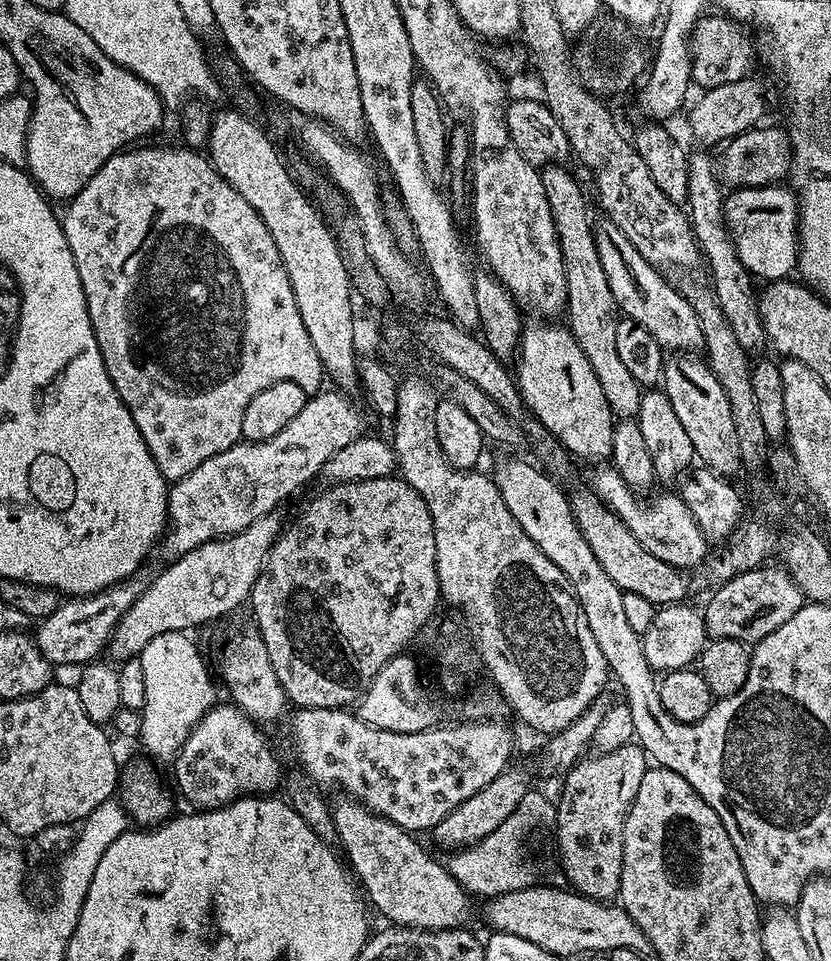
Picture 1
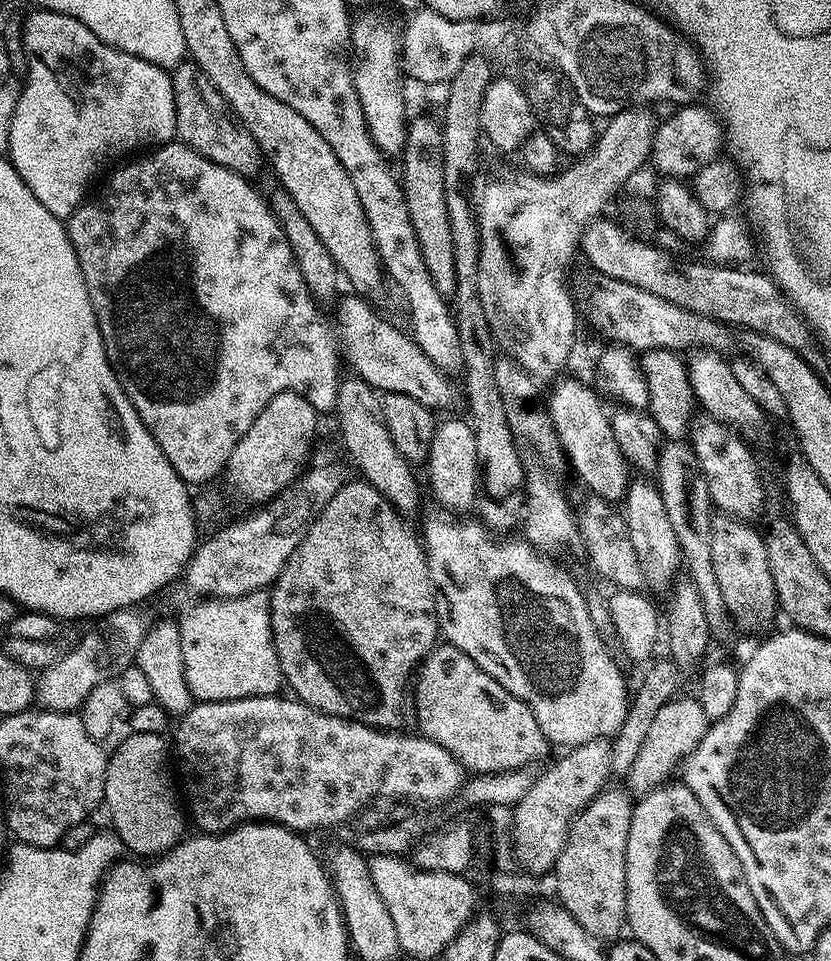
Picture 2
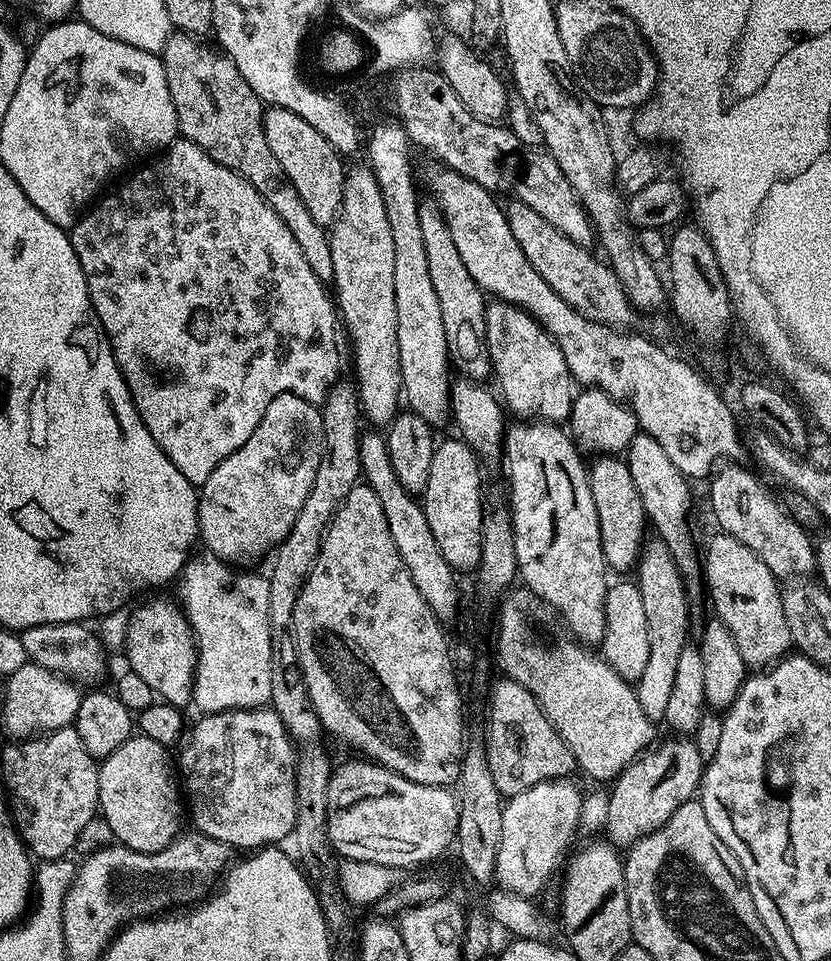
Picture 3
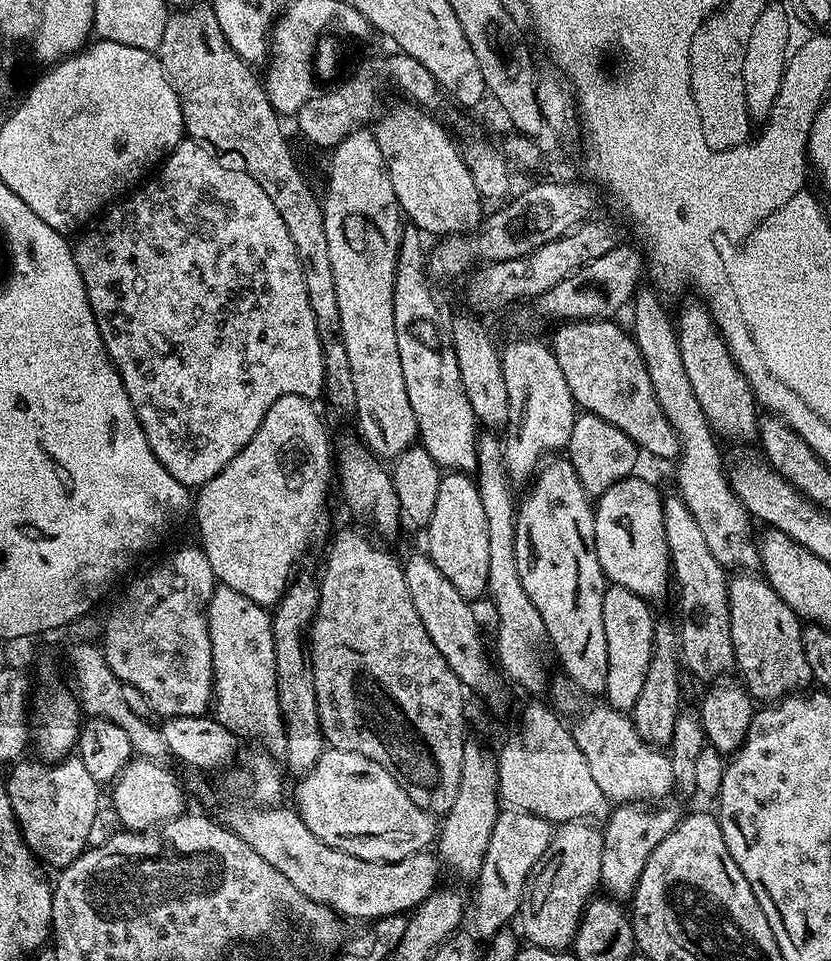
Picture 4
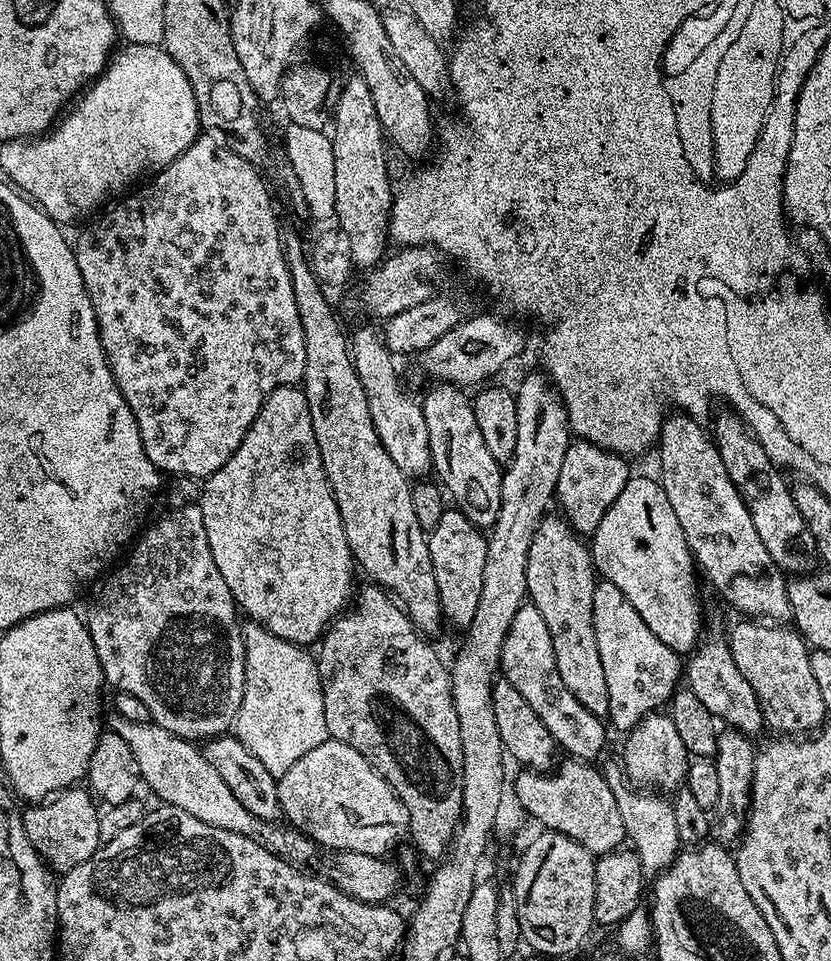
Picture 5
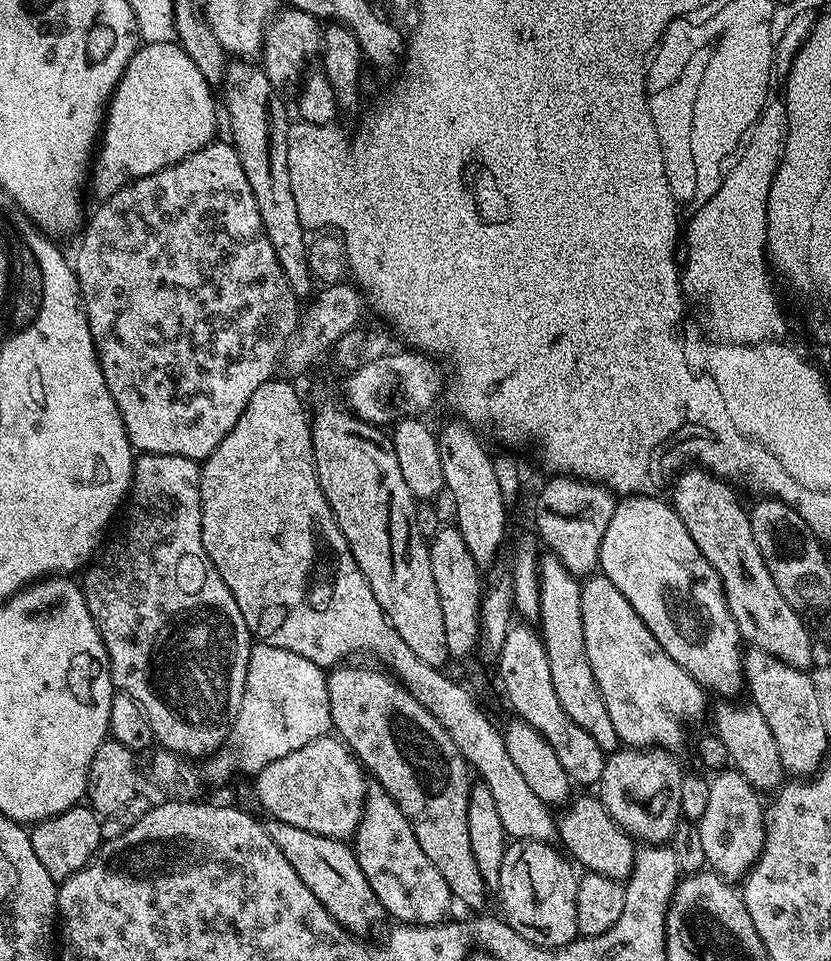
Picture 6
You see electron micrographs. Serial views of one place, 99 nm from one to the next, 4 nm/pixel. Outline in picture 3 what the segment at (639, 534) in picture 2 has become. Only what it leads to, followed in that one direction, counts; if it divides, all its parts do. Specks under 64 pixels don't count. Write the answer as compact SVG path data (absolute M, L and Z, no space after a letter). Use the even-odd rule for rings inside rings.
M659 538L645 539L634 569L634 583L642 594L642 607L646 613L646 631L650 641L650 655L646 667L642 670L642 678L635 681L634 687L642 710L653 722L660 722L666 714L666 705L674 687L680 655L690 644L688 602L684 594L686 582L666 542Z

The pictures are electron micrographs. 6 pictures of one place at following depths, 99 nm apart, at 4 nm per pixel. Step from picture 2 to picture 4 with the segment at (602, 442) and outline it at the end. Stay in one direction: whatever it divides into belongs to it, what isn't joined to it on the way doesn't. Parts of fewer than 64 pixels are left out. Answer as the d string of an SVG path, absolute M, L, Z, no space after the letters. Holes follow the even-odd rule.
M633 474L614 482L610 490L603 492L595 501L596 557L605 577L612 584L638 594L643 600L655 602L670 592L664 502L662 492L650 481L639 480L638 477L639 475Z

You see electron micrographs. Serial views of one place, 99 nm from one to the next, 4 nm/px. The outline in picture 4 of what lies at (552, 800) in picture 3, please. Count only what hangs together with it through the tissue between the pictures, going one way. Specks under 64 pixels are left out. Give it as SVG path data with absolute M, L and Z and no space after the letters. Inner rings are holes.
M504 810L497 815L490 842L486 846L482 870L474 881L477 928L475 931L481 937L494 935L499 928L509 923L508 919L511 916L513 919L519 913L528 875L551 844L553 831L553 825L549 821L529 812Z

